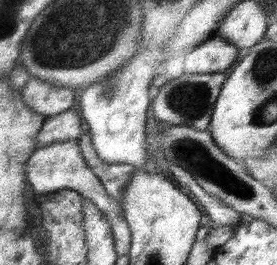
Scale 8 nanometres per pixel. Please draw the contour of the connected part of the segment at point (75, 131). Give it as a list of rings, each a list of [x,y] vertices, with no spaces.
[[[69,109],[57,116],[44,119],[39,134],[37,134],[37,149],[59,143],[76,140],[81,135],[80,119],[76,112]]]

